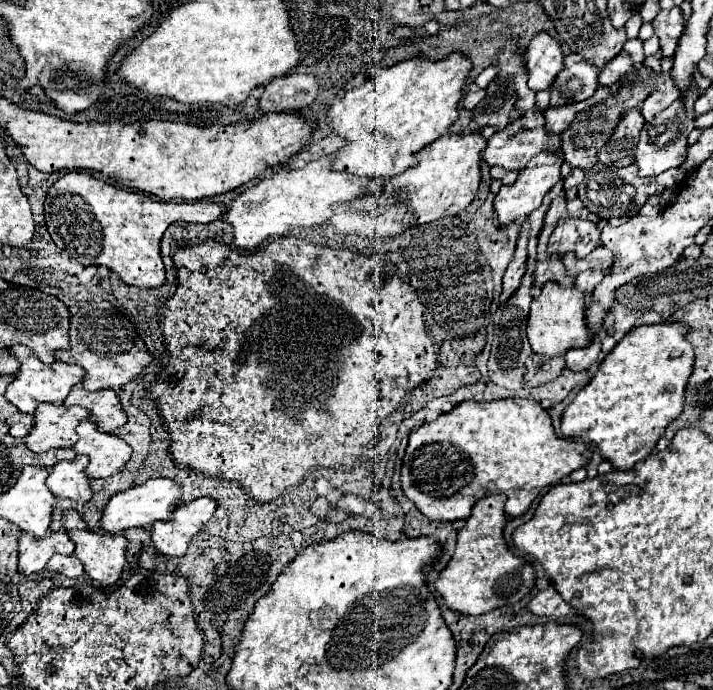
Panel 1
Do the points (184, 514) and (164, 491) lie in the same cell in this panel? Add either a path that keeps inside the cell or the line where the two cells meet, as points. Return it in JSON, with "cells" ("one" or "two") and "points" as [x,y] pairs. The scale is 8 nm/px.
{"cells":"two","points":[[150,528],[150,526],[152,526],[152,524],[155,521],[168,521],[172,517],[173,511],[175,511],[175,509],[182,502]]}

